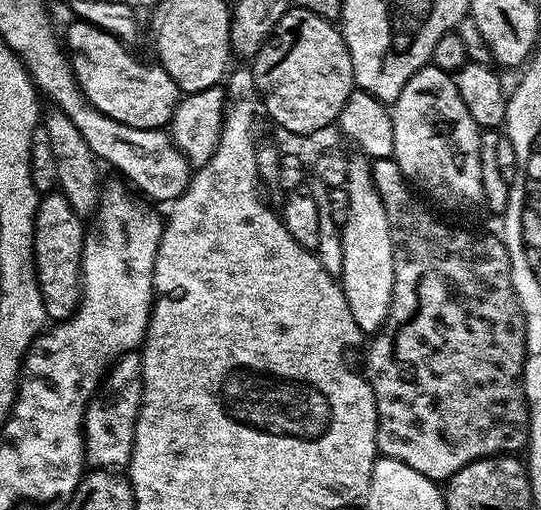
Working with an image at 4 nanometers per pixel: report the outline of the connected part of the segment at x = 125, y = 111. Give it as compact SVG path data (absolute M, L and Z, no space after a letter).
M82 20L72 23L67 30L67 38L65 34L65 46L84 96L101 112L105 112L105 116L121 120L121 124L126 126L146 130L166 127L175 115L181 91L162 66L146 66L138 62L124 43L93 24Z

